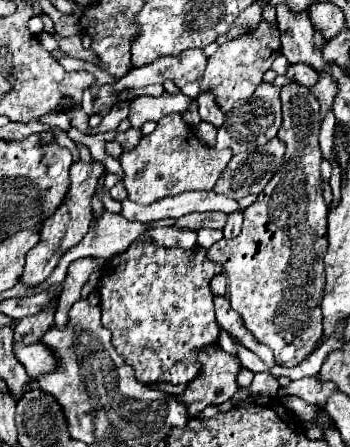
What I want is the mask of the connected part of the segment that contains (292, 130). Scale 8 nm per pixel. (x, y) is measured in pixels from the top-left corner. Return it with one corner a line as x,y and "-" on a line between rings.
295,82
285,84
281,88
283,102
283,124
279,130
279,138
285,142
285,164
273,180
267,182
257,200
243,210
243,228
241,234
233,240
219,240
213,244
205,258
221,264
223,274
227,276
227,290
231,308
243,318
245,328
265,346
269,346
275,354
275,362
279,366
297,366
309,352
317,348
317,342
323,332
323,316
321,316
321,296
325,288
325,270
323,256
327,252
327,220
325,212
329,210
323,194
321,194
321,150
319,150
319,102
309,92
309,88
299,86

